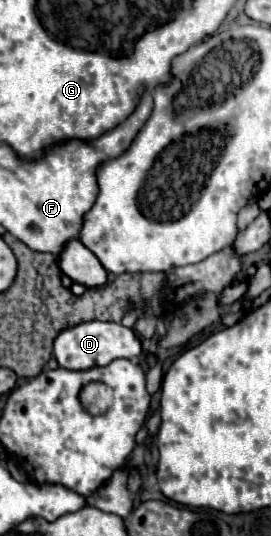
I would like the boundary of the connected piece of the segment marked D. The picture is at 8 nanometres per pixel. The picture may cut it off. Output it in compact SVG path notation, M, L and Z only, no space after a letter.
M90 320L76 326L64 328L54 340L54 358L62 368L68 370L86 370L92 366L106 366L116 358L134 358L142 352L141 341L132 328L126 328L116 322Z

